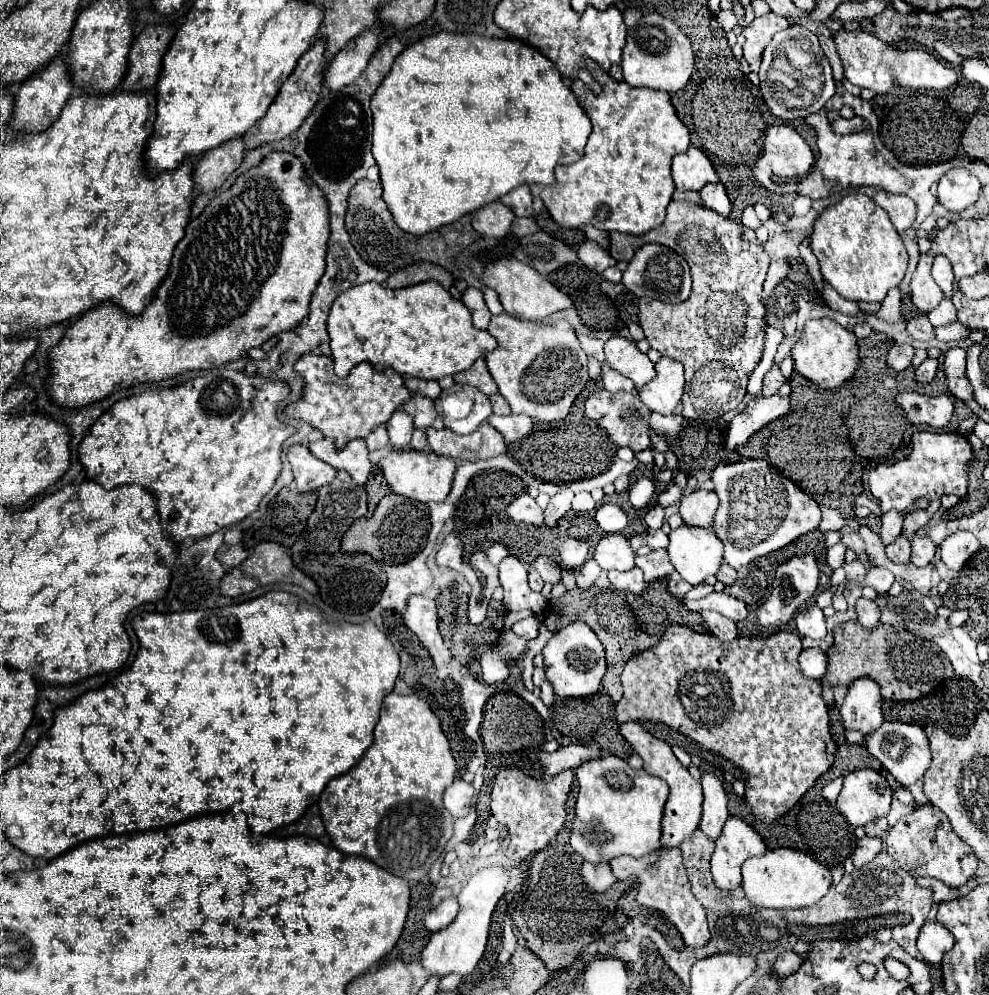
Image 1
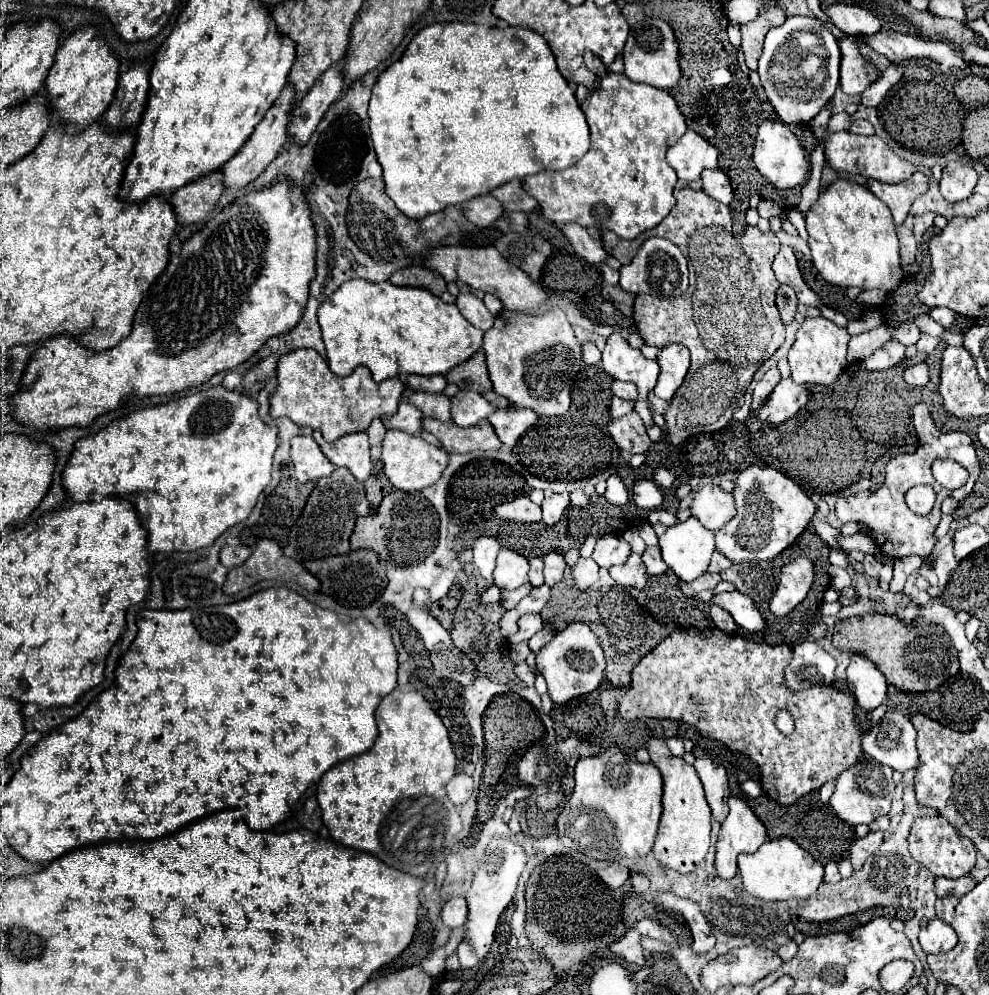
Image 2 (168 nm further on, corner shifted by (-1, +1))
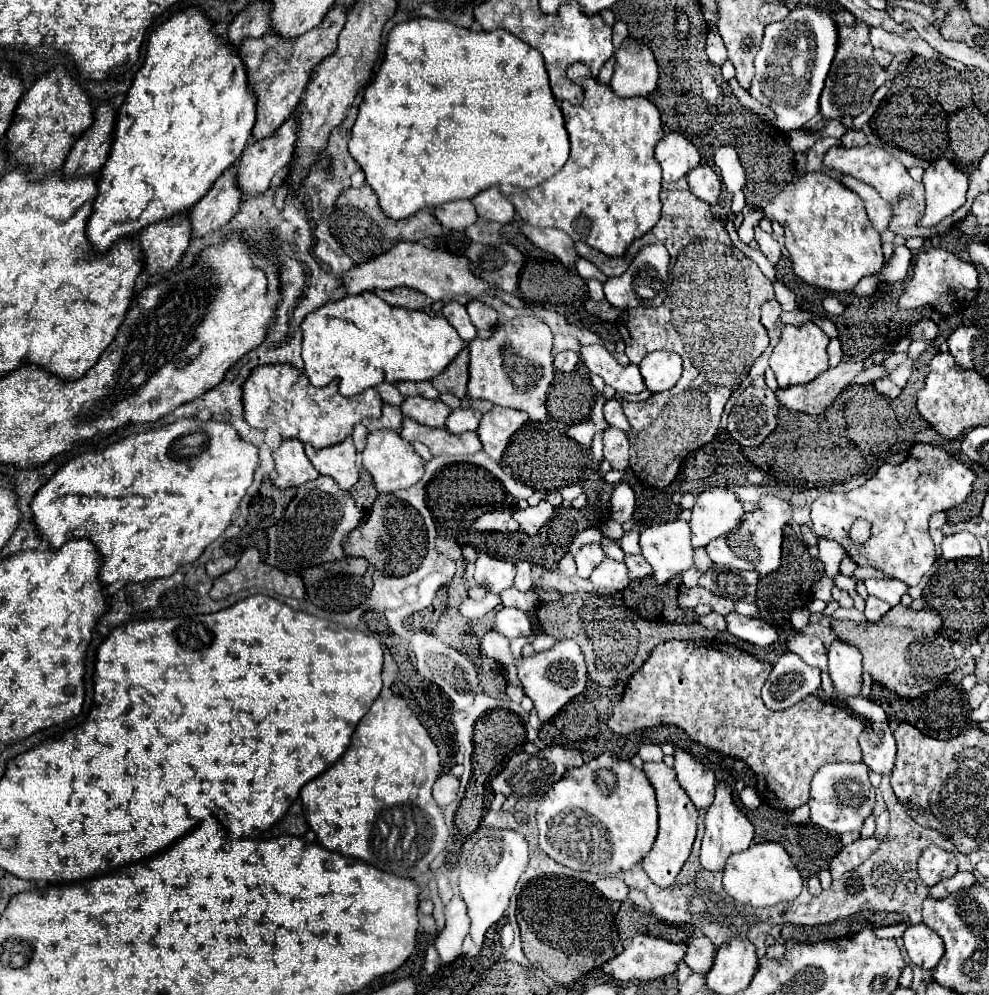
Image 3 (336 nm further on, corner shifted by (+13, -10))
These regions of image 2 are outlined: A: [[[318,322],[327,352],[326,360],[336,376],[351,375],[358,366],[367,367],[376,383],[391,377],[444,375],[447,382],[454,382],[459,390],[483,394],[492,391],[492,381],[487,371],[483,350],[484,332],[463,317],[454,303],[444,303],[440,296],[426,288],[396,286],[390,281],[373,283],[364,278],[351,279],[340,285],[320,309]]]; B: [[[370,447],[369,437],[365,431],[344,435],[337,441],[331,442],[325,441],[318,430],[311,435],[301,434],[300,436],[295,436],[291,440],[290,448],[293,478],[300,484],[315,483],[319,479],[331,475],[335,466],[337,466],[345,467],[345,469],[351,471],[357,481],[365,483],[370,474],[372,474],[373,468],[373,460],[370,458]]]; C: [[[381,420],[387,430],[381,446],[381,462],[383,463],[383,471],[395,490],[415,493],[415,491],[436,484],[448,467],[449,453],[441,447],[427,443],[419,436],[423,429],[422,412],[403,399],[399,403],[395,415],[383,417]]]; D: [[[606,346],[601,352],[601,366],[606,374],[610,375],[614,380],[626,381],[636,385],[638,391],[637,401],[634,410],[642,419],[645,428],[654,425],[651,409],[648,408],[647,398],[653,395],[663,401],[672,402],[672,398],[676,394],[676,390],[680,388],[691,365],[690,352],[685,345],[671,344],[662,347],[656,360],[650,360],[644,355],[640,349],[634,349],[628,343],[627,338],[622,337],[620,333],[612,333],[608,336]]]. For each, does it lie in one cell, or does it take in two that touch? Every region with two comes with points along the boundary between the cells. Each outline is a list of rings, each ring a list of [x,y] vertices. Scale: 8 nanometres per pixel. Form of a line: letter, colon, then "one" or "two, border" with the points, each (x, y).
A: two, border (482, 349), (480, 348), (444, 375)
B: two, border (311, 434), (321, 452), (335, 465)
C: two, border (387, 430), (395, 428), (409, 434), (418, 434)
D: two, border (656, 360), (659, 372), (651, 392), (652, 394)

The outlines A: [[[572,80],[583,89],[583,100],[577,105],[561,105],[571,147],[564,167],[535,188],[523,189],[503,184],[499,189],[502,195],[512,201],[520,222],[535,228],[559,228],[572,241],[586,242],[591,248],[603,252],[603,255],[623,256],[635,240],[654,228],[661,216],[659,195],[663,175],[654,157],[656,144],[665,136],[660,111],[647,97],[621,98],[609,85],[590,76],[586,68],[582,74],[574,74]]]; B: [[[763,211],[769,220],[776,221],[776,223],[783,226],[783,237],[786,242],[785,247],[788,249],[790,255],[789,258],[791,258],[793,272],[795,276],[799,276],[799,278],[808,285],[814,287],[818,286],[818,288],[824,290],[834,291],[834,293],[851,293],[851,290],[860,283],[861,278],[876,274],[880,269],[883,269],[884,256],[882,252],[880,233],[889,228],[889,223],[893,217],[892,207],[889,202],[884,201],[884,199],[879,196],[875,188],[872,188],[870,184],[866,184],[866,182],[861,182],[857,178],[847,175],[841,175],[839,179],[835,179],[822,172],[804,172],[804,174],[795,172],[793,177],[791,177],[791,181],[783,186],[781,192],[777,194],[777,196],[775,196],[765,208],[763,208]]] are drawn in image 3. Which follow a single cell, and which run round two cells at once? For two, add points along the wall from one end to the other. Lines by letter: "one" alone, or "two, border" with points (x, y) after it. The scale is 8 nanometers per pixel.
A: one
B: two, border (838, 180), (859, 197), (867, 218), (879, 233)

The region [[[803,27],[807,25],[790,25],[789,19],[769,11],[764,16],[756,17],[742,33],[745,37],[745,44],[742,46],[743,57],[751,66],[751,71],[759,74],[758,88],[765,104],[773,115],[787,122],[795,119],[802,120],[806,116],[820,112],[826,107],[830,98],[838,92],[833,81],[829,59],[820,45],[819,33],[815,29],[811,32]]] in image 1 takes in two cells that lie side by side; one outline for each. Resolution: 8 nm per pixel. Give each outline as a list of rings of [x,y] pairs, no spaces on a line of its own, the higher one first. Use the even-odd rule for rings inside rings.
[[[769,11],[764,16],[756,17],[744,28],[742,35],[745,37],[745,44],[742,46],[742,52],[752,72],[759,73],[762,54],[773,35],[789,26],[789,19]]]
[[[790,25],[773,35],[762,54],[758,73],[758,88],[765,104],[773,115],[787,122],[820,112],[838,92],[829,59],[820,45],[819,33],[803,27],[807,25]]]

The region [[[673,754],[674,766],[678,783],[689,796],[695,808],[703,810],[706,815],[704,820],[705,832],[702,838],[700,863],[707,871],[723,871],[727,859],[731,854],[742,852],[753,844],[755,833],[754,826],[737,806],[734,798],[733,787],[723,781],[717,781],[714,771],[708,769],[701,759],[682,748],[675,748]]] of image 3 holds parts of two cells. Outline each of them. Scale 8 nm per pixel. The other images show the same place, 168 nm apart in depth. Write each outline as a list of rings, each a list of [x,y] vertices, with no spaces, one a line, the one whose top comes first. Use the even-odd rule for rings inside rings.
[[[675,748],[674,766],[678,783],[689,796],[691,803],[699,810],[707,810],[713,804],[717,779],[714,771],[708,769],[701,759],[682,748]]]
[[[717,781],[713,804],[710,804],[710,807],[704,813],[706,815],[704,820],[706,831],[704,838],[702,838],[699,860],[707,871],[723,871],[731,854],[742,852],[753,844],[755,829],[744,812],[737,806],[733,787],[723,781]]]

